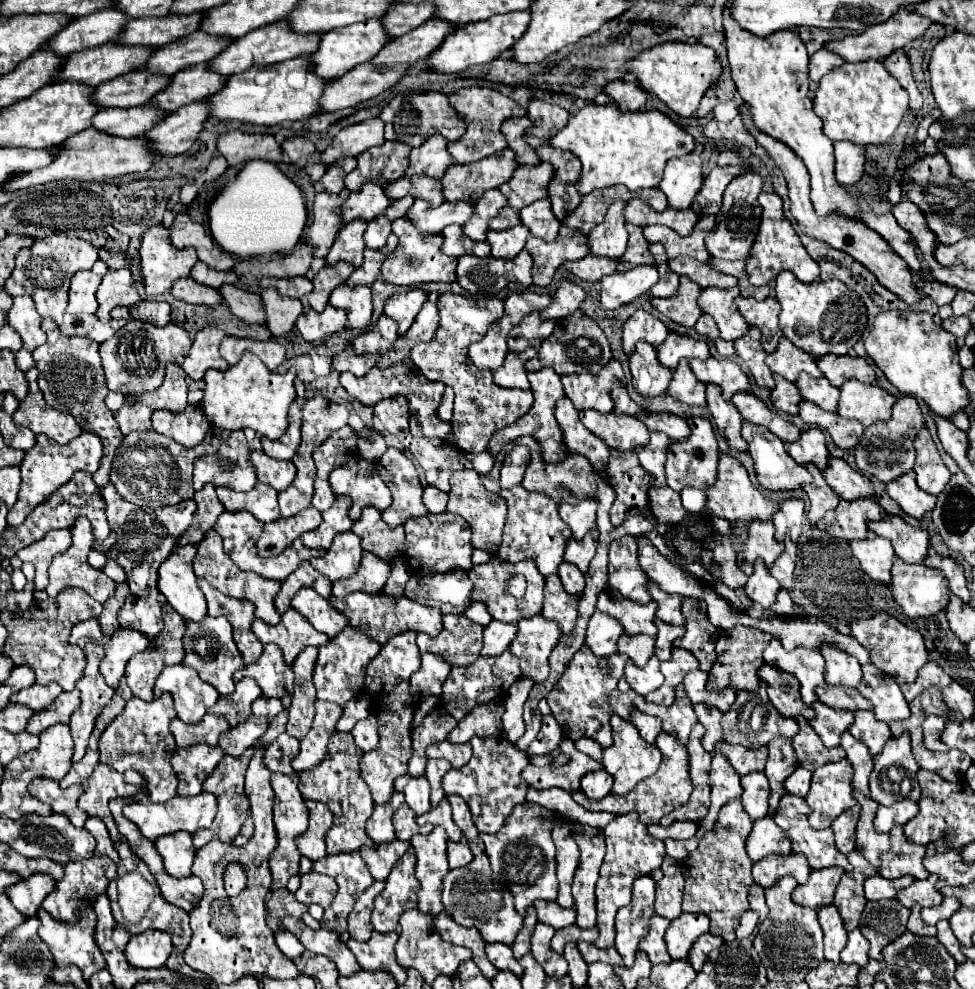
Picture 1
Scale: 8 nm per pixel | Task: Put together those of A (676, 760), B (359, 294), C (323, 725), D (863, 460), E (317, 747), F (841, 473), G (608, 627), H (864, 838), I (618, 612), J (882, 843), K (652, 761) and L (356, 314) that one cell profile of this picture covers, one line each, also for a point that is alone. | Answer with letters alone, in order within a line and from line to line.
A
B L
C E
D
F
G
H J
I
K

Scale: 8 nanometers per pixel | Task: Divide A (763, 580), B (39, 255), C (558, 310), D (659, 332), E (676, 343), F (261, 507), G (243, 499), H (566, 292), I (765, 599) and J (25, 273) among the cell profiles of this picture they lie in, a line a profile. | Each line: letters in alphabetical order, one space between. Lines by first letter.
A I
B J
C H
D
E
F G

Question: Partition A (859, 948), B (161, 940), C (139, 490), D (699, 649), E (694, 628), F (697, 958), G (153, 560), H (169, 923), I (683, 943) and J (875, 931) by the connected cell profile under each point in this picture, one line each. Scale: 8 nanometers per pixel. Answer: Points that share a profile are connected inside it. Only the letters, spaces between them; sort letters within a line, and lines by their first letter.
A
B
C
D E
F
G
H
I
J

